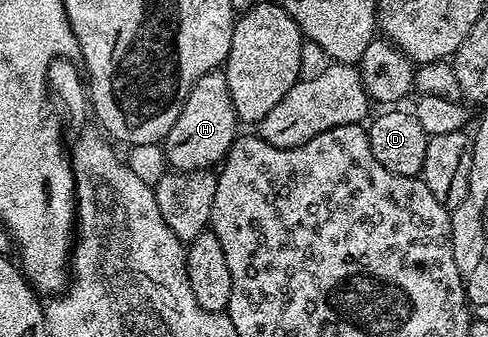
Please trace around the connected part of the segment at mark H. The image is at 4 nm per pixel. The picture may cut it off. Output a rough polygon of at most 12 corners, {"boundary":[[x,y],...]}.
{"boundary":[[224,72],[191,87],[164,139],[168,168],[220,166],[239,136]]}

